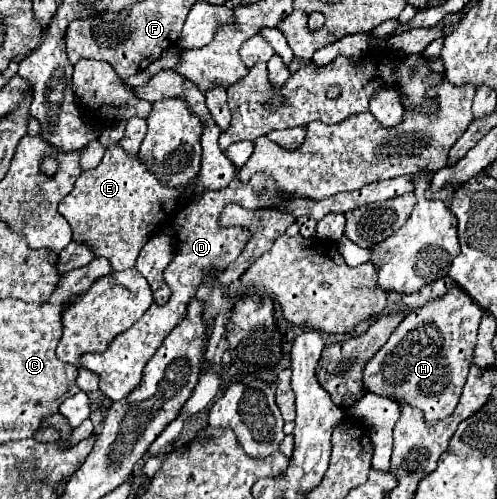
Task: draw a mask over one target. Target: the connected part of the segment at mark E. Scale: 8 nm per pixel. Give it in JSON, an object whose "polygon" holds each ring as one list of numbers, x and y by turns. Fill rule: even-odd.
{"polygon":[[118,144,108,146,106,154,96,170,84,170,74,184,74,190,58,204,58,212,70,222,74,240,58,256,58,270,70,272,86,266,94,254,110,260,116,272,134,268,142,246,176,214,176,198,182,188,170,190,152,176,146,166,126,154],[84,244,88,246,84,246]]}

